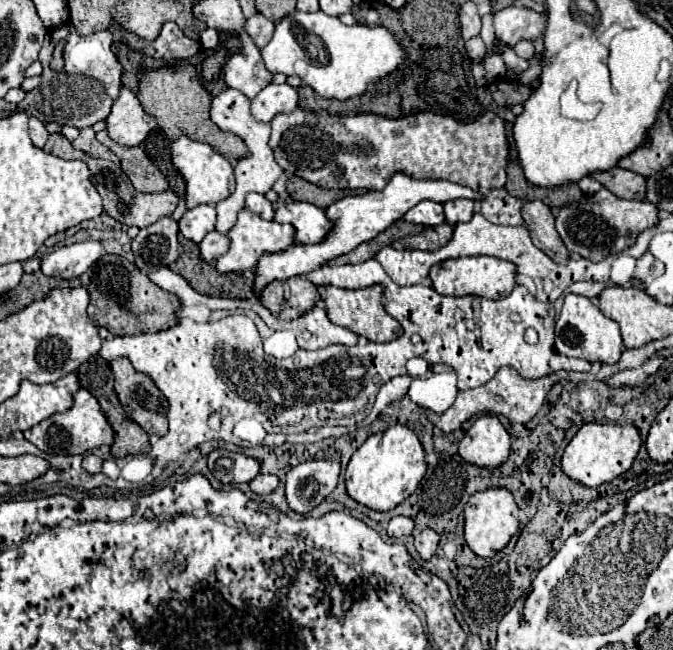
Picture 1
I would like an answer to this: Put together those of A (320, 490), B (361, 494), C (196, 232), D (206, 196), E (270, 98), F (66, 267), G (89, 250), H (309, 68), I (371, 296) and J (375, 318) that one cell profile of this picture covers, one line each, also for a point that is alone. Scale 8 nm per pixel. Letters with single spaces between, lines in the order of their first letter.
A
B
C
D
E
F G
H
I J

